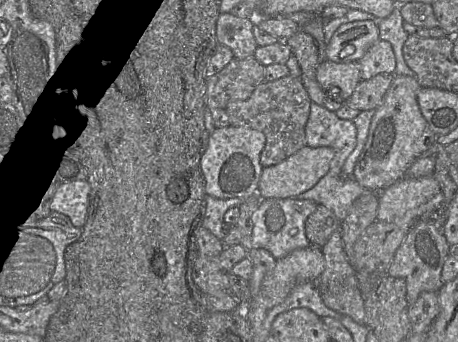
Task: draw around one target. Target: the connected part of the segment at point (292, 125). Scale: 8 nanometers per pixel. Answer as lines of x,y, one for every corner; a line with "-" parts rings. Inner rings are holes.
291,75
274,81
264,81
246,100
233,101
225,110
230,125
244,126
264,133
266,144
260,155
263,167
279,164
306,146
305,127
310,114
310,97
302,80

